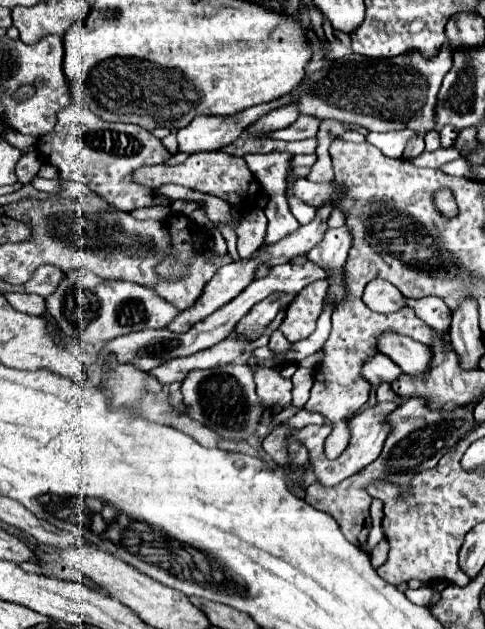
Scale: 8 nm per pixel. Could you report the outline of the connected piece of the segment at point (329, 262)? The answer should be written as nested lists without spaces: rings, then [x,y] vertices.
[[[341,226],[341,228],[329,228],[323,240],[307,254],[307,260],[321,266],[329,274],[325,278],[329,284],[325,302],[329,302],[333,310],[339,306],[339,302],[345,300],[345,294],[347,294],[343,266],[345,266],[349,248],[351,248],[351,234],[347,226]]]

